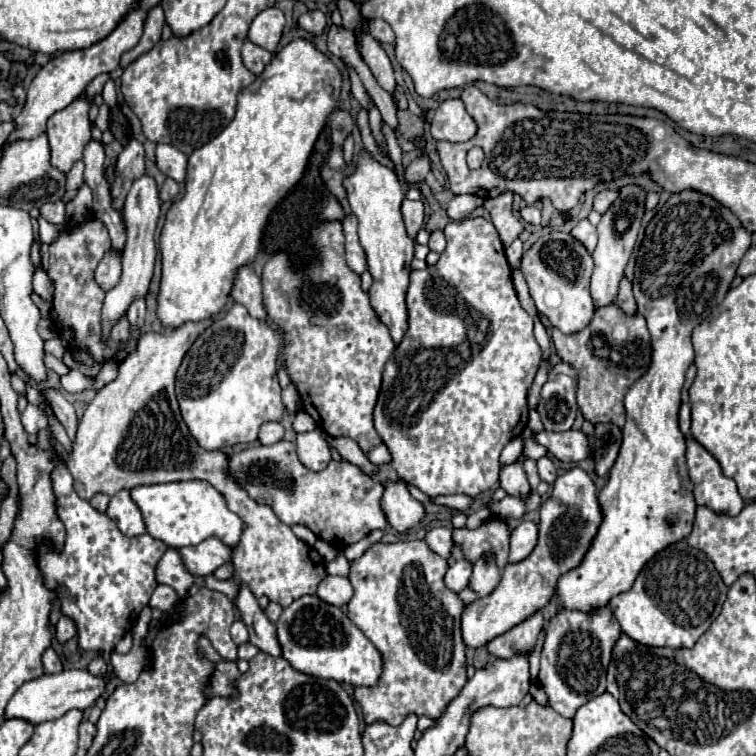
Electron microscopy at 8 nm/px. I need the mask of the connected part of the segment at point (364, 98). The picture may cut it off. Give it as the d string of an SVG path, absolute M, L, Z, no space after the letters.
M346 67L348 69L348 73L350 73L350 83L352 83L352 95L356 97L356 101L364 107L364 109L370 109L370 99L368 99L368 95L366 95L366 89L364 89L364 85L362 85L362 81L360 81L360 77L358 77L358 73L352 69L352 67Z

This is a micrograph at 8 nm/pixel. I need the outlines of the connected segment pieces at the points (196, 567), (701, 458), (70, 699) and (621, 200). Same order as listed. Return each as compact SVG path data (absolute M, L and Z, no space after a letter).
M208 537L200 545L178 547L176 551L180 553L180 559L184 561L184 567L192 575L200 575L200 577L206 577L206 575L214 573L222 563L230 561L230 547L226 547L216 537Z
M690 437L686 445L688 473L694 481L696 503L720 515L734 517L736 513L740 513L744 499L738 495L736 483L722 473L720 463L696 439Z
M82 669L60 671L60 673L52 673L52 675L44 673L38 679L26 681L14 693L14 697L6 705L4 719L24 719L24 721L28 721L32 725L38 725L42 721L58 719L58 717L62 717L70 709L88 709L102 695L102 691L106 687L106 681L108 679L104 679L104 677L90 675L86 669L84 671Z
M636 185L622 187L620 197L602 215L602 221L598 223L598 245L592 253L594 273L592 273L592 285L590 285L590 295L592 295L592 301L594 301L594 309L604 307L604 305L612 305L616 301L618 285L624 277L624 269L626 269L630 253L634 249L636 235L638 235L638 229L640 229L640 221L642 221L642 215L644 215L644 199L646 199L646 193L640 187L636 187Z

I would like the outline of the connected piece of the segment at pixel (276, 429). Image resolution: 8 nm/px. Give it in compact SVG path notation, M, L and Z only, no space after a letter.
M276 421L276 423L264 423L260 427L260 433L258 433L258 443L262 445L274 445L278 441L284 439L284 427Z

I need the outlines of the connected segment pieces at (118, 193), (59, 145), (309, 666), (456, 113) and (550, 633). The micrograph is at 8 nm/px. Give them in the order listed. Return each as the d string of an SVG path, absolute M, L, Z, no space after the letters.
M132 139L128 147L120 153L116 163L116 181L112 185L112 205L122 211L124 197L132 187L132 181L144 175L144 147L140 141Z
M82 93L66 109L48 119L48 141L52 151L52 165L68 173L76 161L82 159L84 145L92 137L88 111L92 101Z
M304 595L288 605L276 621L282 657L300 673L334 679L338 683L366 685L378 683L382 673L382 657L364 633L338 609L324 603L316 595Z
M448 99L438 105L432 119L432 137L438 141L468 141L476 135L476 123L466 113L460 99Z
M610 607L598 609L596 613L568 611L560 609L546 629L546 641L542 649L538 681L544 683L548 703L562 717L572 719L576 709L580 709L590 699L606 691L606 669L610 663L610 653L620 637L622 629L612 615Z

